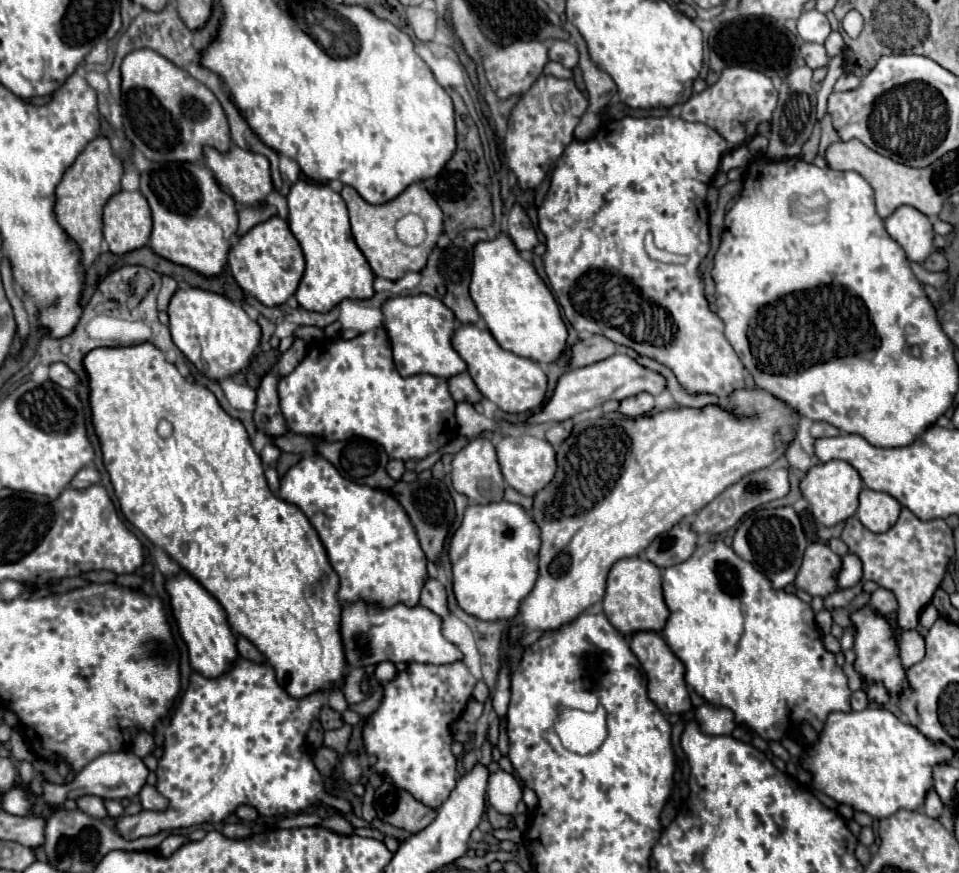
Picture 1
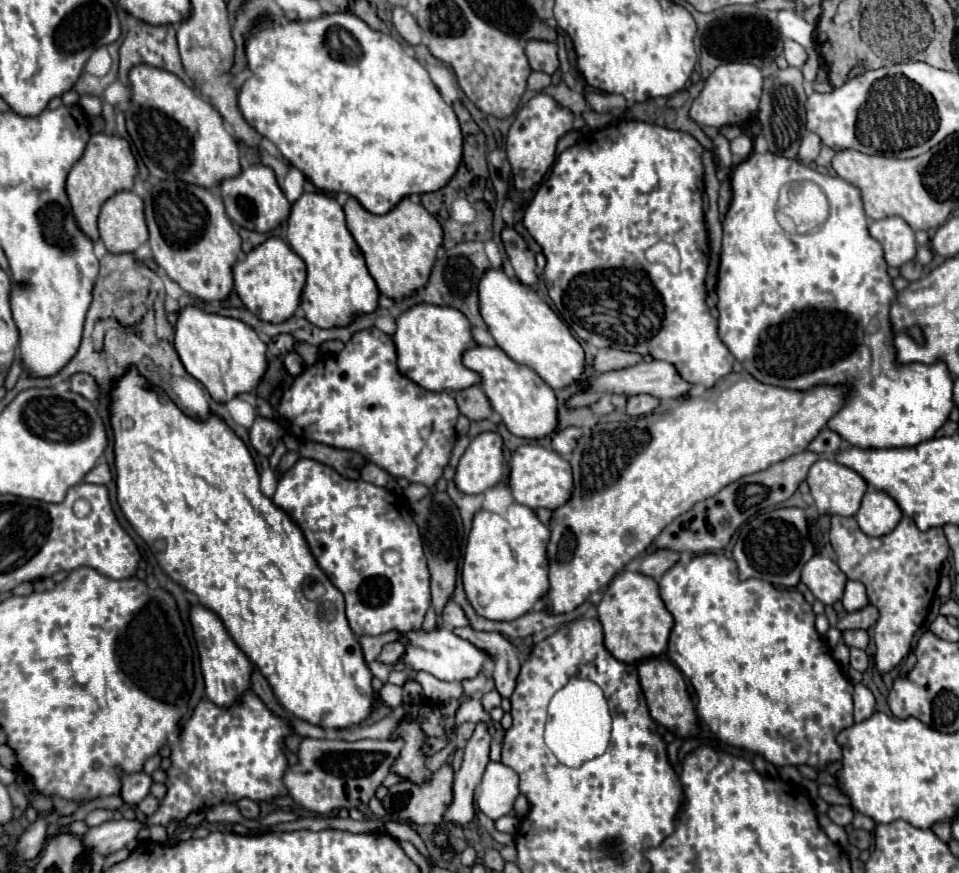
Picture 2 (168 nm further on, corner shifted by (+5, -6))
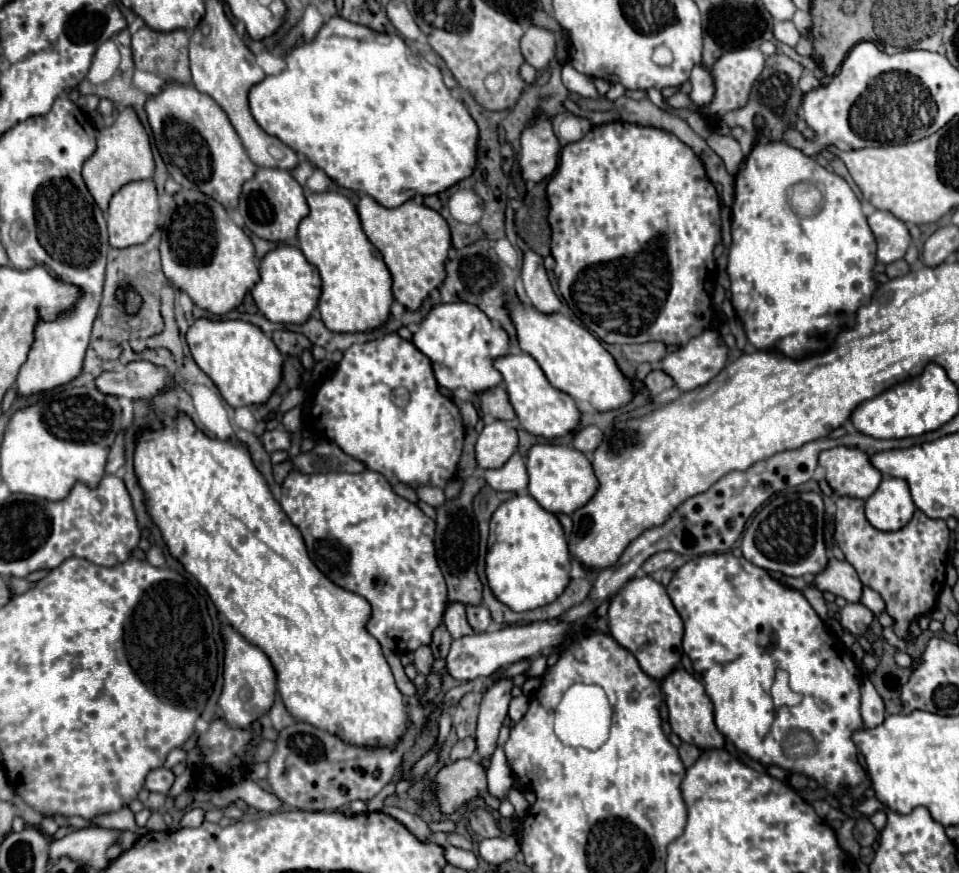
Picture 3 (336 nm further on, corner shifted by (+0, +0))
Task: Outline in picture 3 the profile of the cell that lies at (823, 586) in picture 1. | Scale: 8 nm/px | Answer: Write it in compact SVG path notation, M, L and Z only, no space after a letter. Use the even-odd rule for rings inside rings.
M834 557L828 559L828 565L824 571L814 575L814 585L824 593L828 591L852 603L856 603L862 593L862 583L854 567L848 561L838 561Z

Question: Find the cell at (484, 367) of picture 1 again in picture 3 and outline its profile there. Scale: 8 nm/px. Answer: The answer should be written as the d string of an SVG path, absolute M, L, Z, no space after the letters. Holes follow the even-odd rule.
M526 353L502 355L502 357L494 359L494 367L500 371L500 375L504 379L506 393L508 393L508 399L510 399L514 411L516 411L518 423L528 433L546 437L546 439L554 439L554 437L562 437L562 435L570 433L578 425L580 411L576 409L572 397L548 383L546 375L542 373L542 369L534 361L534 357L530 357Z

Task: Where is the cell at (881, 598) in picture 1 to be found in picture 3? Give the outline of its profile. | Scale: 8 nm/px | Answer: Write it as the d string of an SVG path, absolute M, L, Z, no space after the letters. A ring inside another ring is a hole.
M848 603L842 611L840 611L840 623L844 629L848 629L854 637L860 637L868 631L870 623L874 619L874 613L860 605L860 603Z

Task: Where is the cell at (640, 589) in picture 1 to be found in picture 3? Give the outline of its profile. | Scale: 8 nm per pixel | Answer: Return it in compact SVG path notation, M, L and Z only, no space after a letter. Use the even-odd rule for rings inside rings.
M650 575L630 579L612 599L608 607L610 635L618 645L632 651L642 671L654 679L666 677L682 657L682 619L674 609L662 583Z

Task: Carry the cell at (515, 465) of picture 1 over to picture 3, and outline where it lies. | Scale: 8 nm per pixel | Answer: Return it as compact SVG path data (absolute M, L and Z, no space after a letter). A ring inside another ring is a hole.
M536 443L530 447L526 457L526 471L530 477L528 493L550 513L572 513L586 505L598 489L596 475L584 453L574 451L568 445Z

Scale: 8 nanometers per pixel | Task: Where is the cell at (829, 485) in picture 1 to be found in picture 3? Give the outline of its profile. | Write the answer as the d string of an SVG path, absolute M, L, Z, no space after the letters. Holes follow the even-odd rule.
M848 447L822 451L818 463L826 469L826 481L838 497L868 499L880 485L880 471L870 465L866 453Z

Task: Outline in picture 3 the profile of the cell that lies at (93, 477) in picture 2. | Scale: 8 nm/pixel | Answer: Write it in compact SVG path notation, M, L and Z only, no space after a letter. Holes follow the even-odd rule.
M122 435L116 437L114 445L110 447L108 453L108 463L106 463L106 473L116 473L124 465L124 445L122 445Z

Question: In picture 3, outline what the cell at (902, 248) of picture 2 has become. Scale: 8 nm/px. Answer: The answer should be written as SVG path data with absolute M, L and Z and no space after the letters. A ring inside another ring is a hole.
M874 211L872 215L868 215L868 225L878 243L880 263L892 263L906 255L912 237L904 221L890 215L888 211Z

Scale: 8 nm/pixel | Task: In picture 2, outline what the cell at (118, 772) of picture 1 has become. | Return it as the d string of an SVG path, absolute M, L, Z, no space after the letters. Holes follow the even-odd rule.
M133 773L133 775L123 775L123 789L121 795L129 805L137 805L149 795L149 789L153 785L151 775L147 773Z

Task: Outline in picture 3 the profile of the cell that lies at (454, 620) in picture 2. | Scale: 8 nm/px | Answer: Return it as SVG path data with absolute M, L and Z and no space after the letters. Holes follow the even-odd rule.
M466 605L466 617L468 617L468 623L472 625L472 629L476 633L486 631L492 623L490 611L484 605Z

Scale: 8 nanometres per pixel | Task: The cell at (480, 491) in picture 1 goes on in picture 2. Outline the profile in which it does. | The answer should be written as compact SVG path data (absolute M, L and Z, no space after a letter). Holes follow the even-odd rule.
M495 431L479 433L463 453L455 483L459 491L477 495L503 479L503 437Z

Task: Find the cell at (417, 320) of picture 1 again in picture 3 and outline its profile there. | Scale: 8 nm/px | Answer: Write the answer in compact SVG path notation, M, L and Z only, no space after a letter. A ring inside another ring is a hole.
M458 301L434 305L420 321L412 343L430 359L434 377L440 387L450 391L464 387L470 393L478 393L496 387L502 381L502 375L494 369L492 359L508 353L508 335L504 329L492 327L490 319L470 303Z

